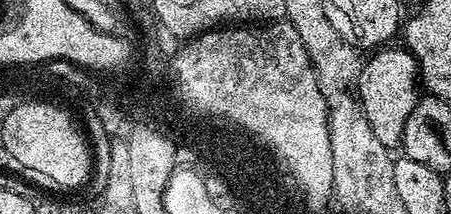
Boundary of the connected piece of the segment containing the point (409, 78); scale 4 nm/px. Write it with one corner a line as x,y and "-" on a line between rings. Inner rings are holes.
387,45
376,50
372,54
375,56
364,62
359,82
359,100
365,113
365,121
369,121
381,145
392,149
402,144
405,121
409,121
409,113
413,113
416,103
421,98
419,63
411,56
410,51
402,46
395,46

